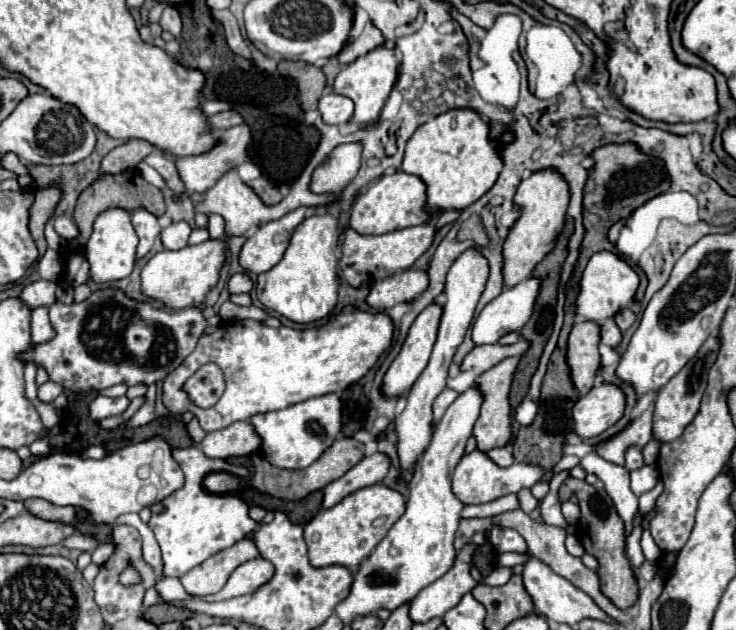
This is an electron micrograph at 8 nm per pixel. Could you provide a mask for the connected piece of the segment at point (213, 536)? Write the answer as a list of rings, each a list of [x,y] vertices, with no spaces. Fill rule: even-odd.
[[[196,445],[186,447],[186,449],[174,449],[172,457],[182,467],[182,471],[186,475],[186,483],[182,489],[178,489],[164,501],[154,503],[150,507],[152,517],[150,517],[148,525],[154,531],[156,541],[160,543],[160,549],[162,549],[164,575],[182,577],[196,565],[204,563],[208,557],[212,557],[218,551],[244,539],[248,533],[252,533],[258,527],[258,523],[254,519],[250,519],[248,503],[244,499],[240,499],[238,495],[214,495],[214,493],[206,491],[206,487],[202,487],[206,475],[210,475],[210,473],[224,471],[234,477],[246,477],[248,475],[246,467],[234,465],[226,459],[210,459]]]

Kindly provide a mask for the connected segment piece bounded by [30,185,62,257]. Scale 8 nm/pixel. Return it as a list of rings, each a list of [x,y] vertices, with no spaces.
[[[48,185],[44,189],[36,189],[34,195],[36,195],[36,201],[30,209],[30,233],[34,237],[41,257],[46,253],[46,247],[48,247],[46,237],[44,237],[44,227],[48,219],[54,215],[54,209],[62,199],[62,189],[58,185]]]

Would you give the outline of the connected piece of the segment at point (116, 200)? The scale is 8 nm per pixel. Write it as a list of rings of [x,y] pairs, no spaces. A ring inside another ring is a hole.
[[[130,169],[130,171],[118,173],[118,175],[102,175],[90,187],[86,187],[80,193],[80,197],[78,197],[78,205],[76,205],[76,211],[74,211],[74,221],[76,221],[78,229],[80,229],[80,237],[74,243],[68,243],[66,255],[82,253],[82,247],[86,245],[86,241],[88,241],[88,237],[92,233],[92,223],[94,223],[96,215],[102,213],[108,207],[114,207],[114,205],[116,207],[124,207],[124,209],[144,207],[144,209],[152,211],[158,217],[164,213],[164,197],[162,197],[160,189],[154,187],[154,185],[150,185],[148,181],[144,181],[144,177],[140,175],[138,169]]]

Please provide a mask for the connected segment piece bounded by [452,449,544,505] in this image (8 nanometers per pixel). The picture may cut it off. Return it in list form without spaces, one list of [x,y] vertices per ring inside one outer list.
[[[474,449],[472,453],[464,453],[460,463],[456,465],[456,471],[452,477],[452,491],[466,505],[482,503],[482,501],[494,501],[502,495],[518,493],[520,489],[534,487],[540,481],[542,473],[544,471],[538,465],[528,465],[528,463],[514,463],[508,469],[502,469],[484,451]]]

